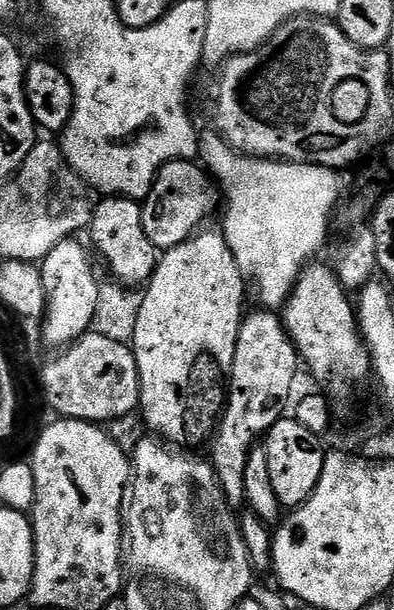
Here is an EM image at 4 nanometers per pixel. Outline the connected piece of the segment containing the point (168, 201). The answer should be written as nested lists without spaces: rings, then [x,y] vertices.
[[[172,160],[162,168],[156,184],[141,204],[143,230],[147,230],[147,238],[151,238],[157,249],[168,250],[179,246],[204,225],[201,223],[216,208],[218,211],[219,188],[214,177],[210,176],[193,160]]]

